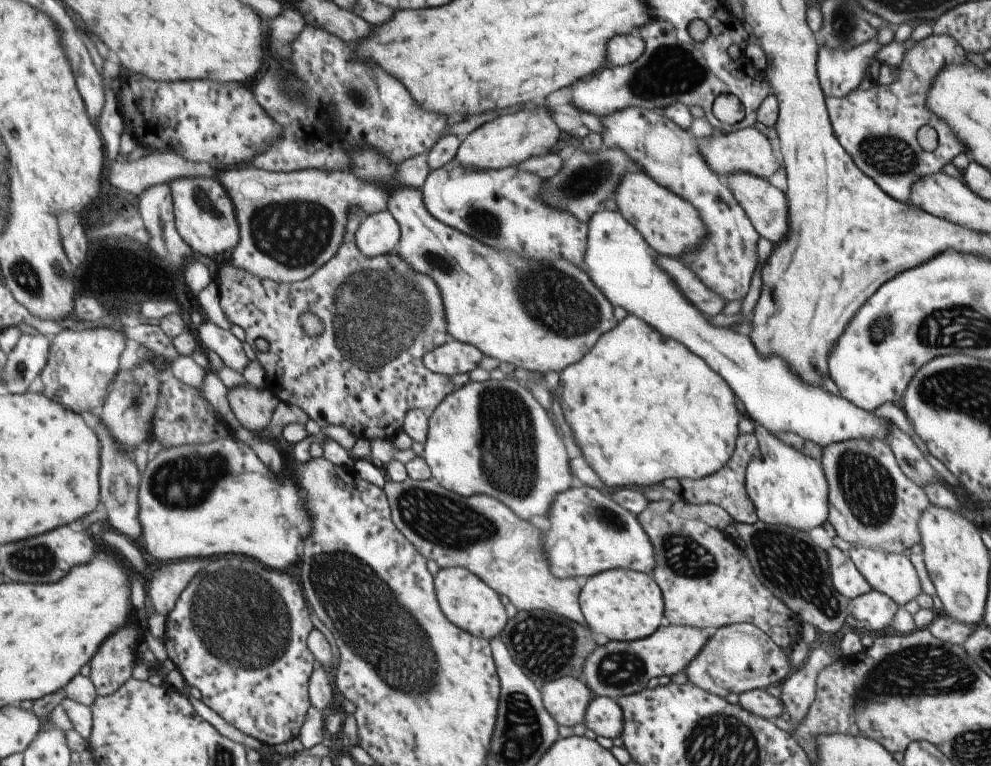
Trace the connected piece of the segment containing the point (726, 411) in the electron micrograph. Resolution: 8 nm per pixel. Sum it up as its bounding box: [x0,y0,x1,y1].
[558,316,741,490]

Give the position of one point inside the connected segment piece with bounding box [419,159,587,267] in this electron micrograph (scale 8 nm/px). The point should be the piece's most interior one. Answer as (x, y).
(501, 208)

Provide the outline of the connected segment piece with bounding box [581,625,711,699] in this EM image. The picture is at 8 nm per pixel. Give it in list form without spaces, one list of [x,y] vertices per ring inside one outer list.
[[[659,626],[653,634],[633,641],[608,641],[596,645],[589,656],[585,656],[581,664],[581,675],[585,678],[585,686],[594,697],[629,696],[645,689],[651,678],[673,676],[693,660],[693,656],[707,642],[710,630],[679,626]]]

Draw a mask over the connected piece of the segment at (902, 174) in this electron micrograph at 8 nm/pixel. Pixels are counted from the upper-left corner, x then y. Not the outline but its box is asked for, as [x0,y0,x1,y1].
[824,34,969,202]

